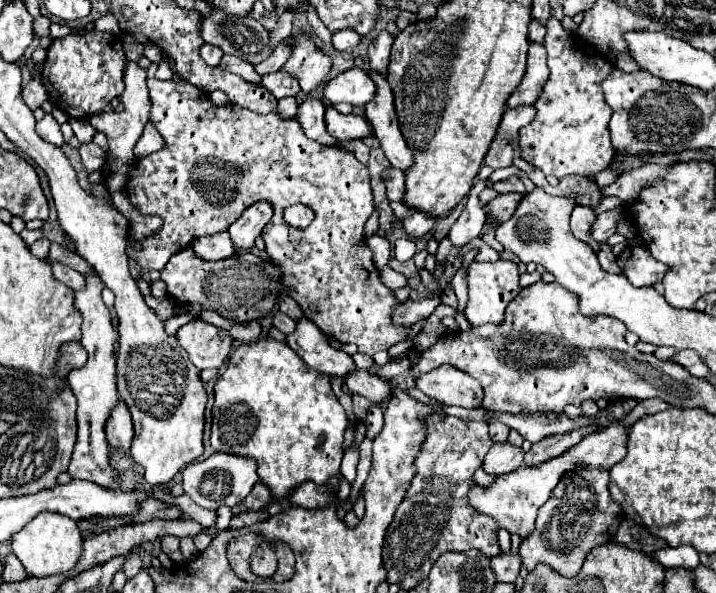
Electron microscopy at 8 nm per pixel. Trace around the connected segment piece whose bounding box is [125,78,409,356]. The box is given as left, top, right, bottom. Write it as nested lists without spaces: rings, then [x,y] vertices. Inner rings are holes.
[[[147,78],[147,86],[152,103],[150,121],[165,138],[165,148],[139,158],[129,166],[125,192],[139,214],[159,216],[163,226],[147,238],[129,242],[127,256],[135,264],[147,272],[163,270],[165,262],[193,240],[225,232],[243,214],[243,210],[247,210],[253,202],[265,200],[273,206],[273,218],[263,230],[267,246],[265,252],[281,266],[289,296],[299,302],[305,318],[317,324],[329,338],[345,344],[357,344],[359,352],[369,356],[407,340],[409,328],[393,322],[393,312],[399,306],[399,300],[395,298],[395,292],[381,282],[379,270],[373,264],[373,254],[365,244],[363,230],[375,204],[367,166],[363,166],[353,152],[313,142],[305,136],[295,118],[285,120],[277,112],[255,114],[237,104],[215,106],[205,90],[199,90],[185,80],[175,82]],[[297,202],[313,208],[315,220],[311,228],[293,228],[283,220],[283,210]]]

